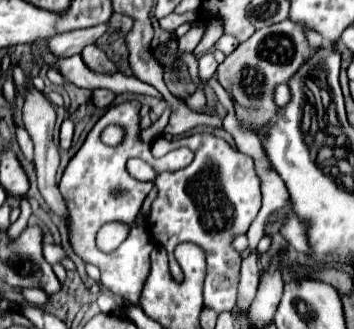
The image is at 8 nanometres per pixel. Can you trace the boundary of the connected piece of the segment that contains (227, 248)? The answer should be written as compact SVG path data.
M194 133L172 141L158 137L152 143L154 157L162 157L164 153L178 147L188 147L194 151L194 161L186 169L156 174L140 158L130 159L127 169L132 177L141 181L152 181L158 189L150 213L146 215L148 231L152 233L154 243L166 249L168 255L178 241L190 241L202 247L208 269L204 281L204 307L214 309L216 313L232 313L238 297L242 261L240 253L232 247L232 241L236 235L248 231L262 205L260 181L254 171L254 161L252 157L232 149L224 139L210 133Z

